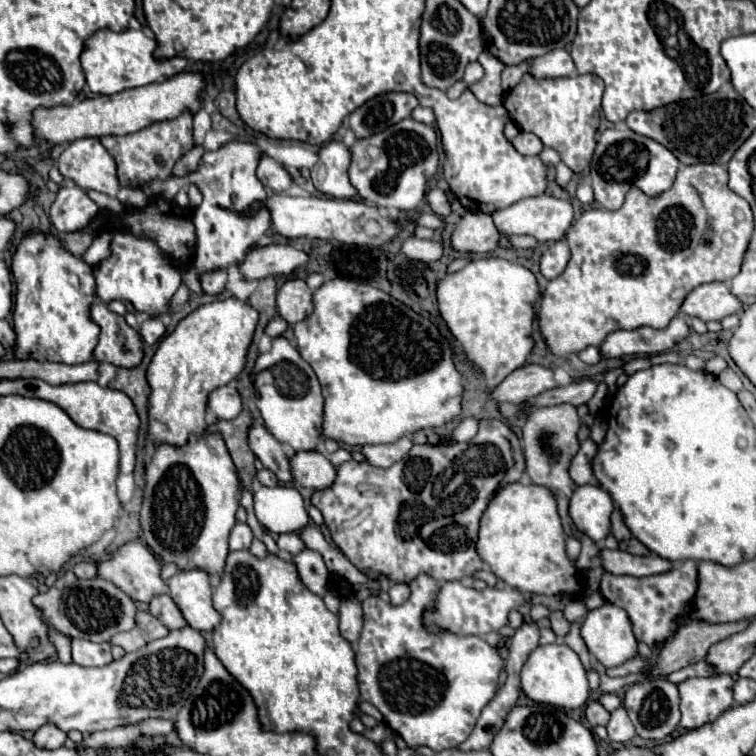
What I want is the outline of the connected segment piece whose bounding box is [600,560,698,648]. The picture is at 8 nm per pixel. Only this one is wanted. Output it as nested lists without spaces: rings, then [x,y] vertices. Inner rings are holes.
[[[694,560],[678,562],[670,572],[666,574],[654,574],[646,578],[634,578],[634,576],[616,576],[606,572],[600,582],[600,594],[614,606],[620,606],[628,612],[632,624],[634,624],[634,636],[638,642],[648,644],[650,648],[662,646],[668,638],[674,636],[674,632],[690,622],[694,616],[694,598],[698,588],[698,568]]]

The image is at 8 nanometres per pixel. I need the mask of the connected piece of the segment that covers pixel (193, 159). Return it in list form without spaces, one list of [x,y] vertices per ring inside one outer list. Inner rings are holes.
[[[194,146],[192,150],[188,150],[176,164],[174,164],[174,170],[172,170],[172,176],[184,176],[188,172],[194,172],[196,166],[198,166],[198,160],[202,158],[204,154],[204,148],[202,146]]]

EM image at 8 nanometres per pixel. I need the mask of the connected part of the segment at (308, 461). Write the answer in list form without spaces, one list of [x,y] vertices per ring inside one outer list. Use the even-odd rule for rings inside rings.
[[[312,450],[312,452],[296,452],[290,458],[292,464],[292,476],[294,480],[310,490],[324,490],[330,488],[336,478],[336,468],[330,464],[330,460]]]

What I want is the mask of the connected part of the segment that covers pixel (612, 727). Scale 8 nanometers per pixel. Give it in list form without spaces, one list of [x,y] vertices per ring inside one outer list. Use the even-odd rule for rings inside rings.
[[[620,706],[618,710],[612,712],[612,718],[610,718],[606,730],[608,730],[608,738],[612,742],[630,742],[636,736],[634,726],[632,726],[624,706]]]

